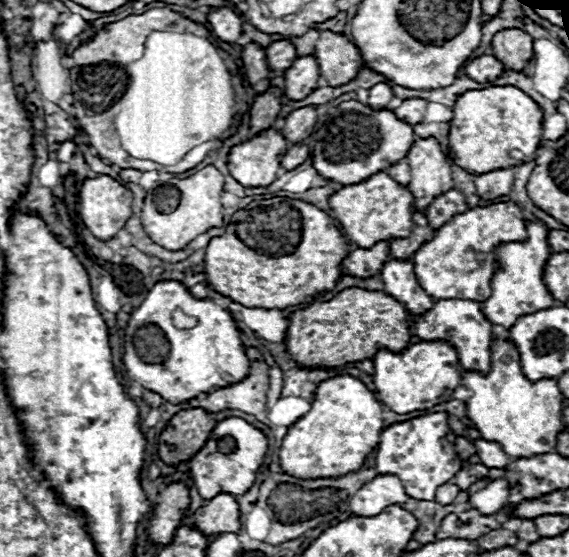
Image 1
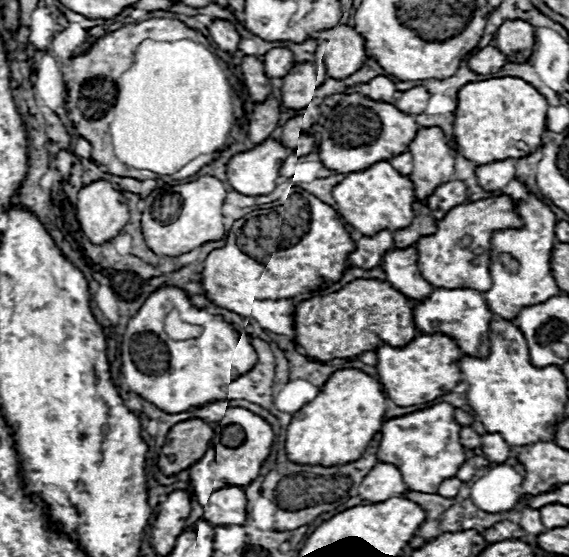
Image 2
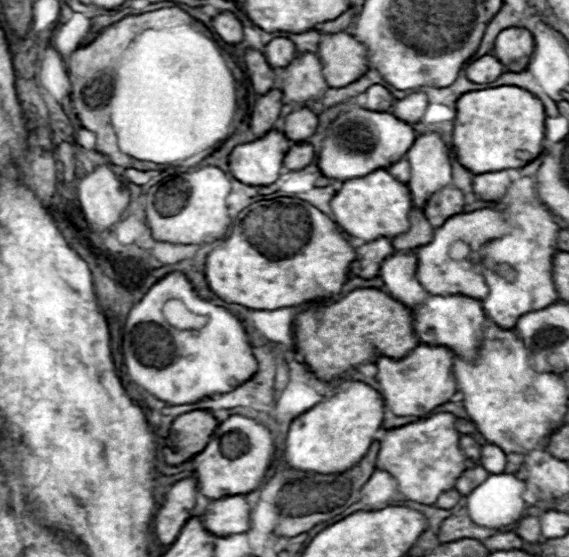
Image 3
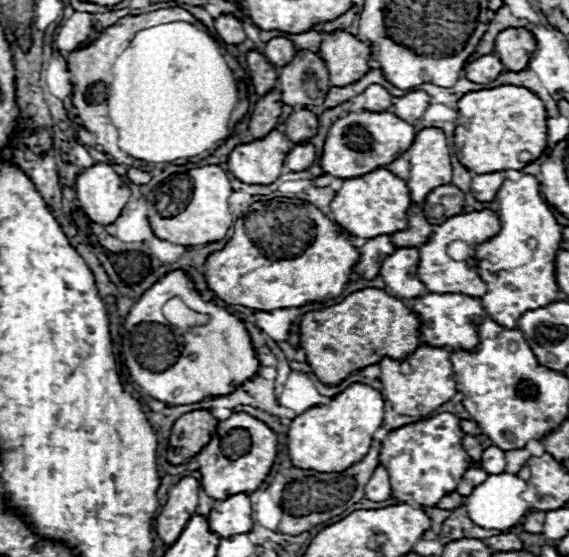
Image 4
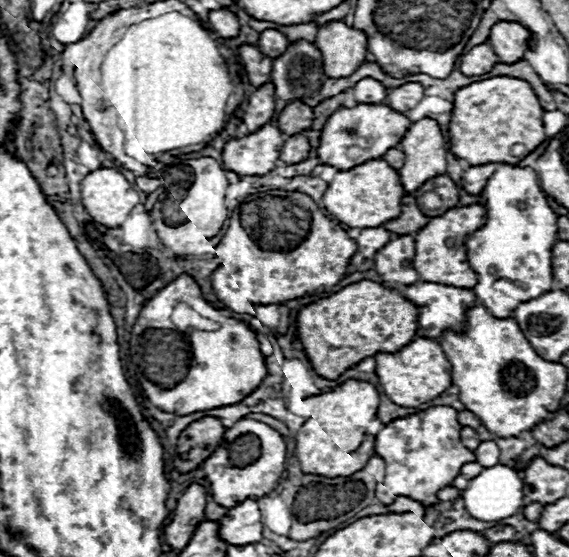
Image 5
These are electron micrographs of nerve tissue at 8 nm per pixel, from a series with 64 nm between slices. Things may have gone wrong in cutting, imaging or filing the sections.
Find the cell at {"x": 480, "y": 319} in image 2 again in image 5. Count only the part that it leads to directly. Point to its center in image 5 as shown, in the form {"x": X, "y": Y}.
{"x": 442, "y": 307}

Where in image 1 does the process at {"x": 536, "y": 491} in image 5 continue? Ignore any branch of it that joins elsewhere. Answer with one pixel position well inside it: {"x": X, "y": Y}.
{"x": 545, "y": 473}

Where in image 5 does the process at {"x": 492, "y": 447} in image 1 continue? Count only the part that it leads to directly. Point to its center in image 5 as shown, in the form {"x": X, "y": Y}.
{"x": 488, "y": 454}

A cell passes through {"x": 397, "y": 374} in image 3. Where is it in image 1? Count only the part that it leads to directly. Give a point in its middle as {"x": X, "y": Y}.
{"x": 427, "y": 374}

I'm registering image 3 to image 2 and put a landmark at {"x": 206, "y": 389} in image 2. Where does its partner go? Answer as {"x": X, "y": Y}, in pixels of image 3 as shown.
{"x": 208, "y": 380}

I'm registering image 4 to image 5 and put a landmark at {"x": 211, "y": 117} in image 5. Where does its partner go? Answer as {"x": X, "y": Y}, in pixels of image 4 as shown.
{"x": 217, "y": 125}

